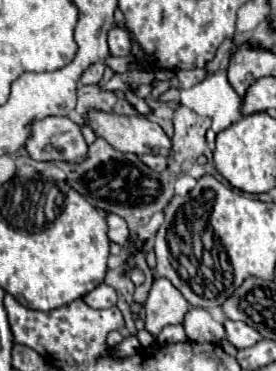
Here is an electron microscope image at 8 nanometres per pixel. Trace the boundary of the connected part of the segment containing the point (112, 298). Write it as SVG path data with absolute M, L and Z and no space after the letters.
M102 283L100 287L96 287L88 295L84 295L84 301L94 309L108 309L108 307L116 305L116 291Z

